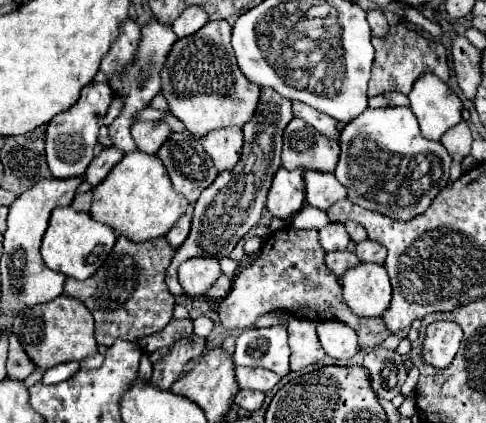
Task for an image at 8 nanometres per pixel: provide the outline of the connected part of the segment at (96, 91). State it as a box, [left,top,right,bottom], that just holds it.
[46,84,112,178]

